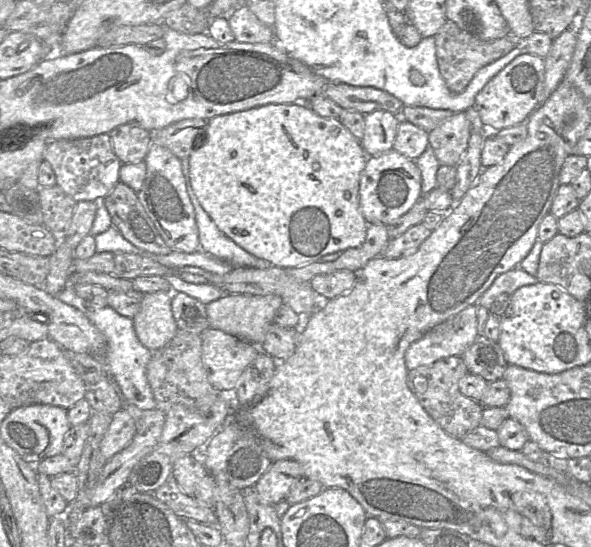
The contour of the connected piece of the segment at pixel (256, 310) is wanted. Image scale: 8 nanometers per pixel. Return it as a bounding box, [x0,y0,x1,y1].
[205,293,282,346]

